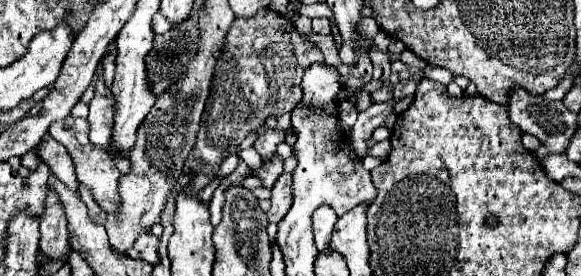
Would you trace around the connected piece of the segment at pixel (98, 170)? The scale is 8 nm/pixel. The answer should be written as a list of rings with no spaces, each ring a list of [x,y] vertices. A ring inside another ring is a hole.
[[[69,116],[69,118],[61,120],[61,124],[59,124],[59,122],[53,124],[53,126],[49,128],[49,134],[51,134],[57,142],[61,142],[61,144],[67,148],[67,152],[69,152],[71,158],[73,158],[79,184],[83,184],[83,186],[87,186],[87,188],[91,190],[93,200],[99,204],[99,208],[105,210],[107,214],[117,214],[117,210],[121,208],[121,198],[119,198],[119,194],[117,194],[117,182],[119,182],[119,178],[121,178],[121,172],[115,168],[115,164],[113,164],[113,160],[109,158],[107,152],[95,148],[95,146],[89,142],[89,124],[87,124],[87,120]]]

